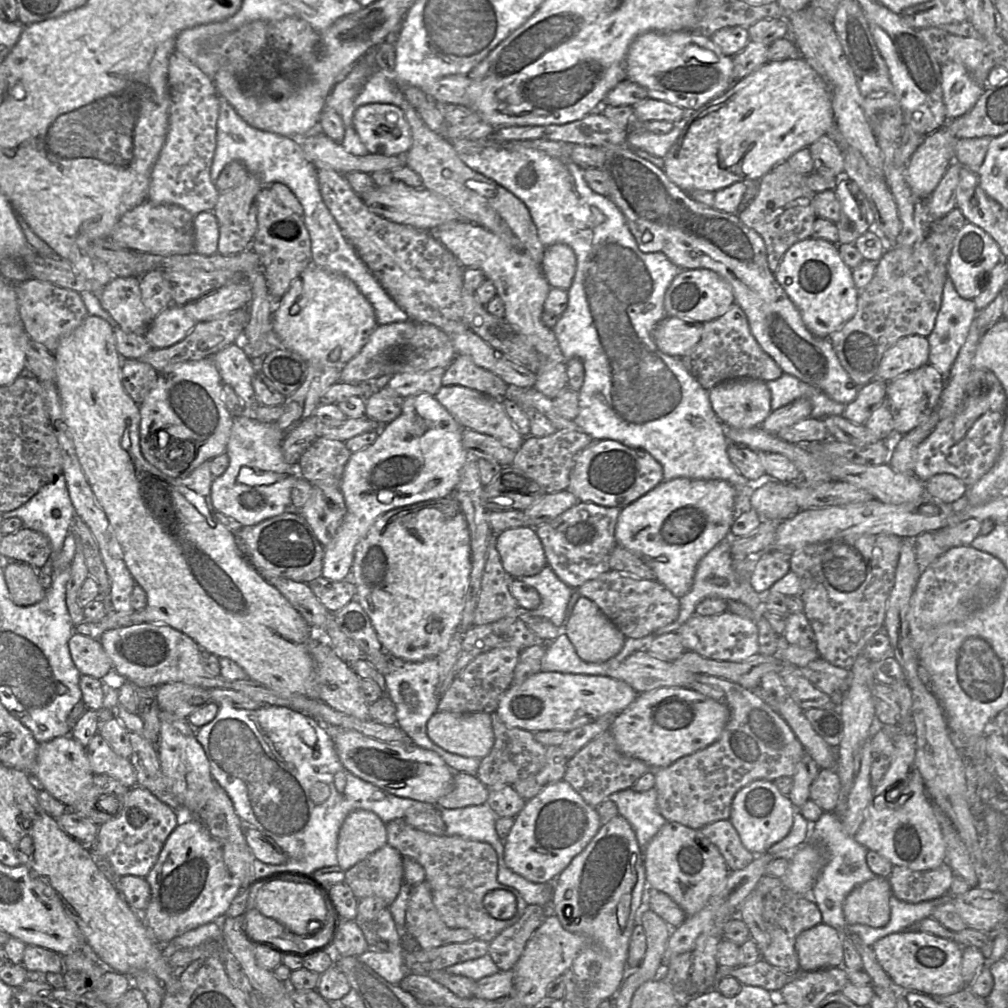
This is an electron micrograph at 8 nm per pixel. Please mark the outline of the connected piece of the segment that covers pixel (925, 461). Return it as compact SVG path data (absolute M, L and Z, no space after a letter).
M973 368L959 410L940 420L930 435L914 452L914 475L922 483L940 473L952 474L967 487L976 483L997 461L1001 450L1007 397L996 375Z

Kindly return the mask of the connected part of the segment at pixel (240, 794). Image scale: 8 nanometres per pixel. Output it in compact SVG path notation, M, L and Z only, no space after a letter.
M220 704L215 718L195 729L195 735L207 756L212 778L226 791L240 820L271 837L287 855L286 862L278 865L266 864L255 859L252 865L253 878L277 873L278 869L313 876L320 868L337 866L337 840L341 825L350 812L364 809L374 812L384 823L403 819L421 831L441 836L460 836L489 844L497 854L499 883L516 889L528 905L547 907L551 903L553 883L531 882L505 865L504 841L499 838L495 828L498 817L487 803L447 809L437 803L403 798L384 791L355 776L343 766L337 755L331 731L310 716L275 705L243 709L230 704Z

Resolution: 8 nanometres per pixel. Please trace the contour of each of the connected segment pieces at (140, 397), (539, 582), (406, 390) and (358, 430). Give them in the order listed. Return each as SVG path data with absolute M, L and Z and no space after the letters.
M124 359L121 363L121 382L126 393L141 404L157 383L159 373L138 359Z
M546 565L539 573L532 576L518 577L520 581L534 587L541 602L533 610L521 610L525 615L540 616L550 620L555 626L562 627L568 602L573 593L573 589L561 581L554 570Z
M437 367L425 372L395 373L388 383L388 388L395 391L402 398L416 395L421 392L435 397L442 385L442 378L447 368Z
M366 416L347 418L343 423L336 426L317 421L316 437L325 437L345 442L362 433L379 431L381 427L380 423Z

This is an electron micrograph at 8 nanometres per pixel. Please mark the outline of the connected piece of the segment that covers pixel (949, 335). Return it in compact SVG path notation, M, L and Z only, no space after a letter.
M947 277L944 283L941 307L936 317L935 326L927 336L929 343L929 363L946 379L957 354L964 344L969 328L978 314L973 299L964 299L956 291L952 281Z

